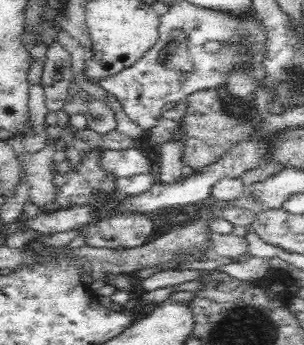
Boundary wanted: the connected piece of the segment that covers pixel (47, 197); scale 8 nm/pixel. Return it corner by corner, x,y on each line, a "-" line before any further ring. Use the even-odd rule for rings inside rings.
60,139
55,145
48,145
34,155
20,155
20,151
18,152
19,163
28,174
26,180
30,186
30,199
40,212
48,212
57,200
52,159
59,150
65,150
65,144

